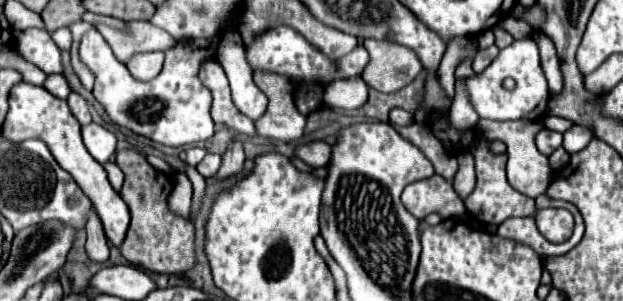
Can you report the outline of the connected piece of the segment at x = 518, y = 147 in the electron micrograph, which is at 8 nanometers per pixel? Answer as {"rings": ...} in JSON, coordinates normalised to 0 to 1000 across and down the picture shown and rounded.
{"rings":[[[770,395],[769,415],[774,449],[787,465],[803,465],[812,475],[815,502],[815,601],[819,615],[848,648],[848,654],[864,654],[870,648],[883,601],[886,601],[886,561],[880,548],[880,522],[870,515],[864,495],[860,495],[860,442],[867,435],[867,415],[860,402],[791,402],[782,395]]]}

